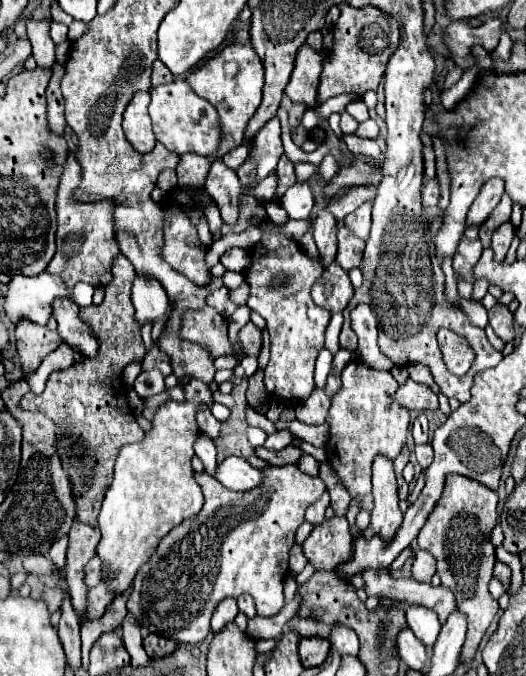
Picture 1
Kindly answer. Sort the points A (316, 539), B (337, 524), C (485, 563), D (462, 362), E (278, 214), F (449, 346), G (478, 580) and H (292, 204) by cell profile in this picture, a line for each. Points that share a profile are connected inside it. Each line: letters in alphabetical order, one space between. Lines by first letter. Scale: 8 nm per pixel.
A B
C G
D F
E
H

